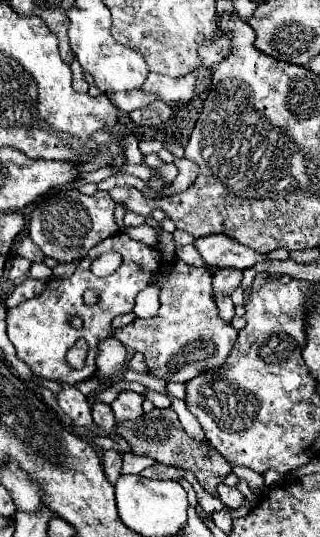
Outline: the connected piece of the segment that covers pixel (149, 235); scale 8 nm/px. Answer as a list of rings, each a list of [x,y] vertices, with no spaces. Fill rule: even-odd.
[[[147,224],[137,226],[137,228],[127,228],[127,236],[133,240],[141,240],[143,244],[153,246],[157,242],[157,232],[153,228],[149,228]]]

